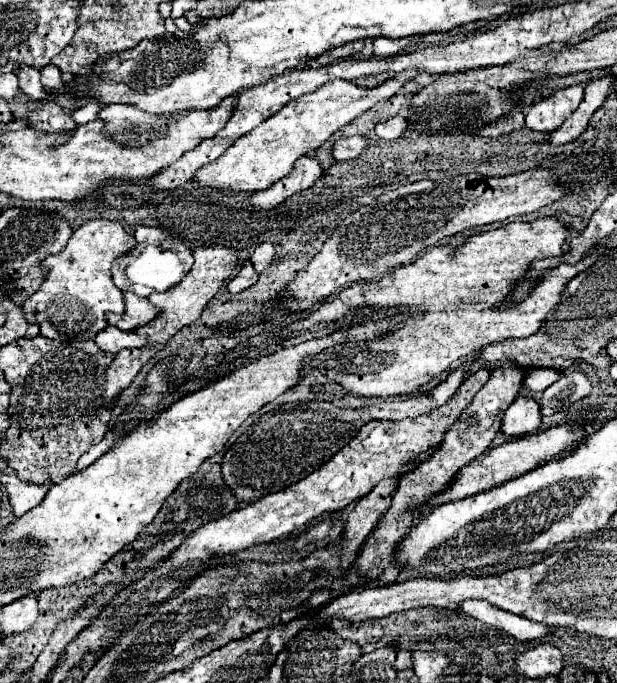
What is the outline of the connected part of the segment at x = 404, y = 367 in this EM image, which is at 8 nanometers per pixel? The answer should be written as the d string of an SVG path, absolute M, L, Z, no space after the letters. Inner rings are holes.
M545 216L533 222L511 222L497 230L471 236L459 250L449 246L431 248L425 256L395 268L375 284L353 284L351 288L345 288L335 300L325 302L305 318L291 322L287 330L317 330L323 324L343 322L349 310L363 308L367 312L367 304L413 304L415 316L411 314L403 328L389 332L379 340L361 342L361 354L355 354L347 342L325 350L325 354L315 362L315 366L325 362L325 376L329 380L337 380L349 392L359 392L363 396L413 394L433 378L441 376L455 360L465 358L491 342L525 338L541 328L547 312L559 302L565 284L593 264L591 254L577 264L561 262L559 266L543 272L531 294L519 304L509 304L507 300L513 286L525 278L533 260L565 254L567 236L567 224L555 216ZM413 320L419 322L419 328L413 328Z

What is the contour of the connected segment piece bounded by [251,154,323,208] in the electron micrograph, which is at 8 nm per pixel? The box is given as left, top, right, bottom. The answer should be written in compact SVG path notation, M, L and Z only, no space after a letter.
M305 154L297 160L295 168L283 180L275 182L267 190L259 190L259 192L251 194L251 204L263 206L263 208L279 206L289 196L313 186L321 178L321 174L323 174L323 166L315 158L315 154L311 154L311 156Z

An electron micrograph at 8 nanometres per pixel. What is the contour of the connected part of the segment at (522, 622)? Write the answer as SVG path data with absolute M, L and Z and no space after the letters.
M467 600L459 606L459 610L469 614L471 618L481 620L489 628L493 628L505 636L513 636L519 642L533 642L543 636L551 636L557 630L557 626L549 626L549 624L521 618L517 614L509 614L483 600Z

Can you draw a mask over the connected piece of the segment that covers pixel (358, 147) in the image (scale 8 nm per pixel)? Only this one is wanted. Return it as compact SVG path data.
M349 136L349 138L339 138L333 142L333 160L349 160L349 158L357 158L365 148L369 146L367 138L363 136Z

